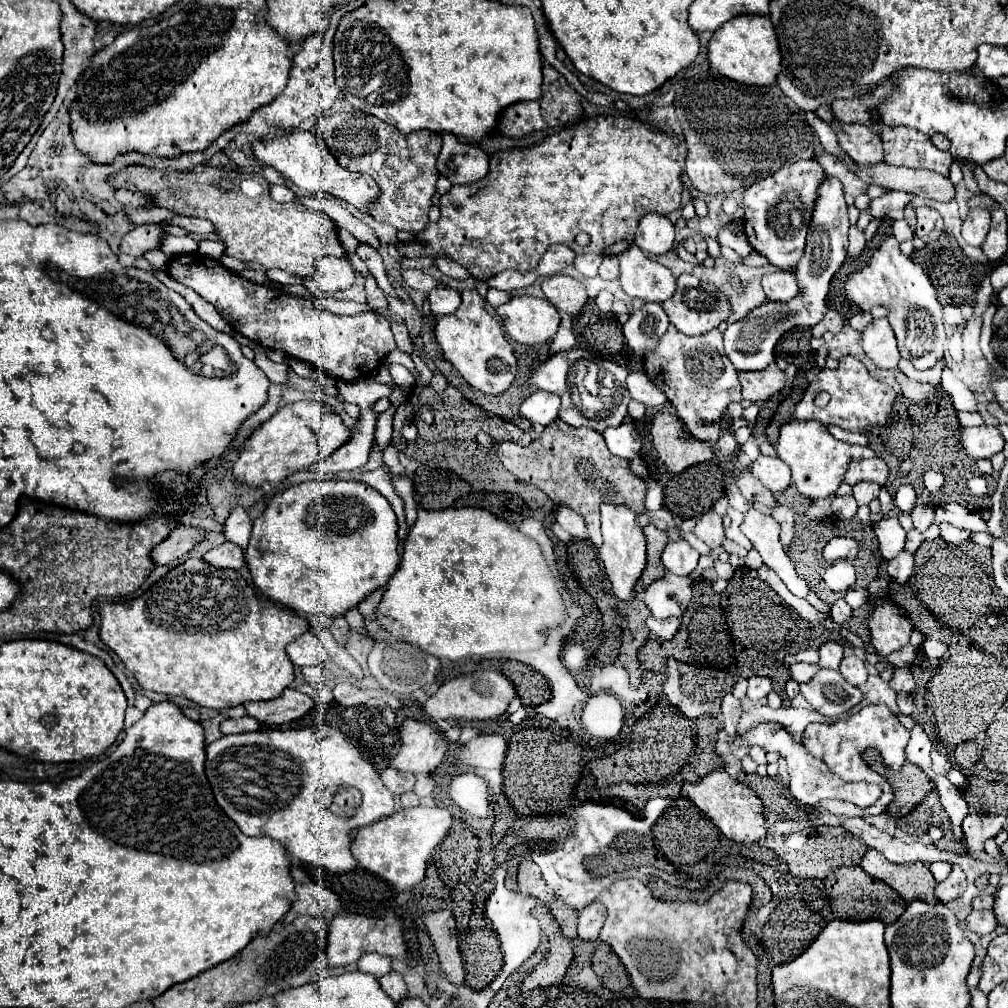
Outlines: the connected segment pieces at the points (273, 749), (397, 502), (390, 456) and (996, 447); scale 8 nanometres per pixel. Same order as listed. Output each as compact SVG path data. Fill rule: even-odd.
M316 726L316 728L300 728L300 730L262 730L262 732L244 732L244 734L230 734L230 736L222 736L220 740L212 742L206 746L206 776L208 776L208 782L212 786L212 792L214 792L214 798L216 798L216 804L226 812L226 816L230 816L234 820L234 824L246 834L246 836L268 836L268 838L274 838L278 842L282 842L282 846L288 850L290 858L294 862L304 862L315 867L324 868L334 872L334 874L344 874L344 872L350 872L356 868L356 860L350 856L350 834L360 828L360 826L368 826L376 820L382 820L386 816L392 816L394 814L394 794L382 784L378 772L372 768L372 764L368 760L362 758L360 750L354 748L340 730L332 728L332 726ZM340 786L352 786L356 790L360 790L362 794L362 804L360 808L354 812L352 818L336 818L332 812L330 812L330 796L340 788Z
M378 468L378 470L372 470L372 472L338 472L334 474L332 478L338 478L338 480L356 480L356 482L364 482L372 488L376 488L392 506L392 510L396 512L398 516L398 538L404 540L406 534L408 534L408 526L406 526L406 520L404 520L404 508L402 508L402 498L394 492L392 484L390 484L390 476L384 468Z
M388 446L388 450L384 452L384 460L386 460L386 464L392 468L392 472L394 474L404 474L404 468L400 466L400 462L398 462L398 452L392 448L392 446Z
M974 426L974 428L960 428L960 440L970 458L984 458L990 460L994 454L1002 452L1004 440L1000 430L994 426Z

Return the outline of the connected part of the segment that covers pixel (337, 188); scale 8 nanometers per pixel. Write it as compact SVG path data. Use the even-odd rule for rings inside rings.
M314 130L284 132L284 134L278 134L270 142L258 140L252 144L252 152L258 162L276 168L282 176L292 180L298 188L304 188L310 194L338 196L360 210L364 210L370 204L370 200L374 200L380 192L378 184L368 174L354 174L354 172L348 172L346 168L342 168L338 164L338 160L334 160L334 156L330 154L330 150L318 140L318 132L314 132Z

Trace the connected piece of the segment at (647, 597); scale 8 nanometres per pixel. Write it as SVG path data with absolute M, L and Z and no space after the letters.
M666 572L660 580L652 582L642 594L642 600L646 602L654 618L670 618L684 614L690 598L692 598L690 578L680 578L670 572Z

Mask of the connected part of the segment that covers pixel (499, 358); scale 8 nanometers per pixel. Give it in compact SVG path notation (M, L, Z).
M464 290L460 308L450 316L436 318L436 340L444 350L444 358L462 374L462 378L484 394L504 392L516 374L516 358L504 330L496 318L484 312L484 298L478 292Z

